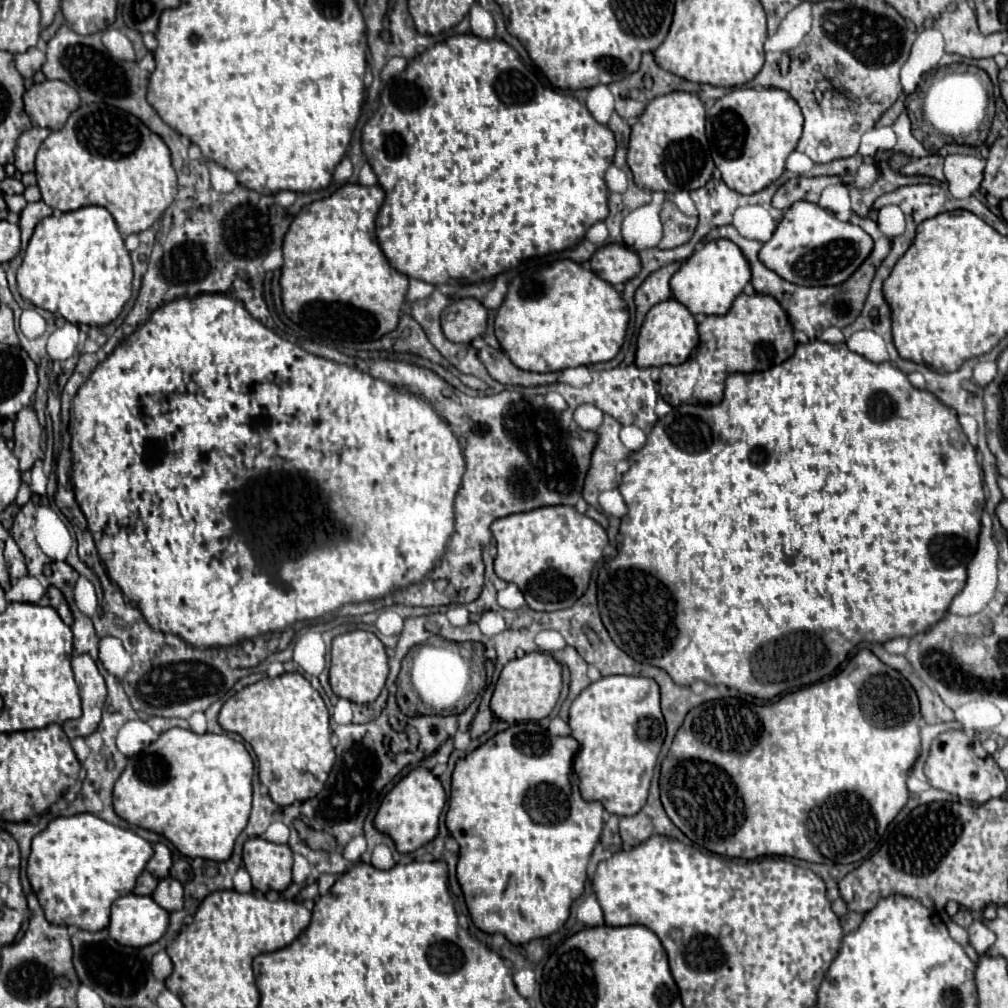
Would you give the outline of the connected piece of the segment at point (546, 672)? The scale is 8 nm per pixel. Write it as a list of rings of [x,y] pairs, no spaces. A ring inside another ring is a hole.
[[[530,652],[510,660],[496,682],[490,708],[504,722],[524,722],[546,718],[558,702],[562,690],[562,668],[548,652]]]

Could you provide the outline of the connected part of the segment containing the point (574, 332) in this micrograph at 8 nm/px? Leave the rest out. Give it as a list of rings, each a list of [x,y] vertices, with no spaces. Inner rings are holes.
[[[556,260],[530,280],[514,280],[508,284],[508,294],[494,318],[494,334],[512,364],[520,370],[560,372],[572,366],[612,360],[624,342],[628,318],[626,302],[622,302],[620,294],[608,282],[572,260]]]

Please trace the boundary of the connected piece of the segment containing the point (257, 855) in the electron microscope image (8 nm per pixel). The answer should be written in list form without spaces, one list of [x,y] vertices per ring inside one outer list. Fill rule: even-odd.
[[[248,838],[242,854],[252,886],[260,892],[282,892],[292,882],[292,850],[264,838]]]

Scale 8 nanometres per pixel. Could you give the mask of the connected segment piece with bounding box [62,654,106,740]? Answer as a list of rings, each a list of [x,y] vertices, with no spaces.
[[[88,654],[74,656],[72,670],[76,676],[76,684],[80,688],[82,716],[62,724],[62,728],[70,740],[90,736],[98,728],[100,718],[102,718],[102,706],[106,700],[104,678],[102,678],[96,662]]]

